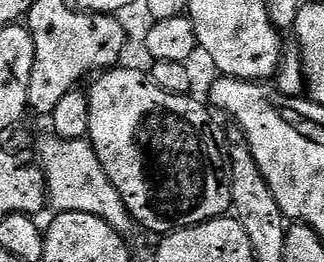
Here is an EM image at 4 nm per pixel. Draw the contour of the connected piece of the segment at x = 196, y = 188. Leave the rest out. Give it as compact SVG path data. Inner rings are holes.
M114 67L88 92L90 103L90 131L88 140L94 146L108 179L120 191L130 216L139 226L157 235L174 233L231 212L234 196L230 182L230 154L226 152L226 138L214 122L215 114L205 104L193 101L193 96L169 93L138 69Z

